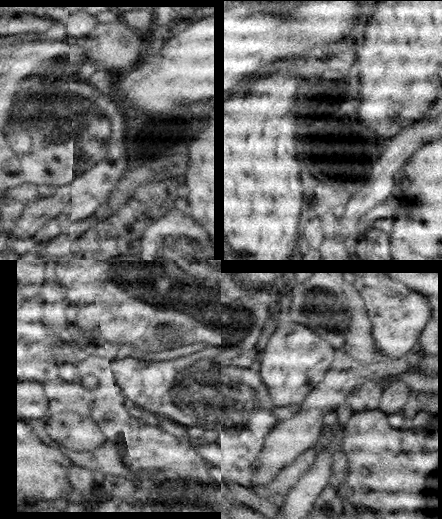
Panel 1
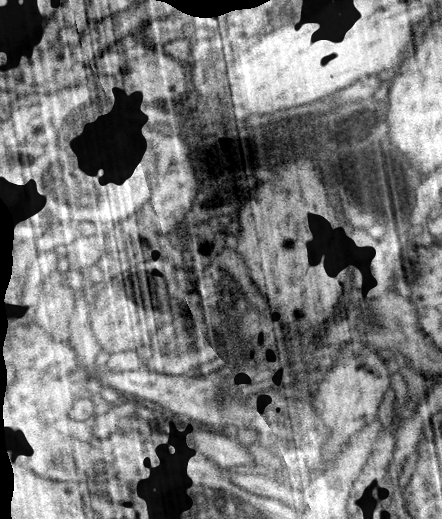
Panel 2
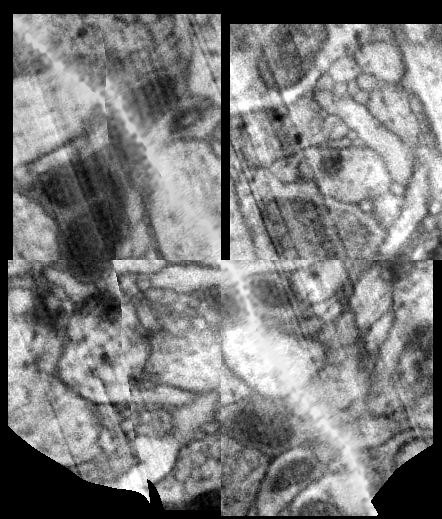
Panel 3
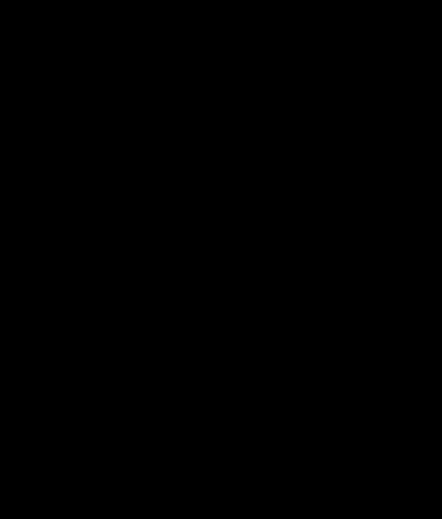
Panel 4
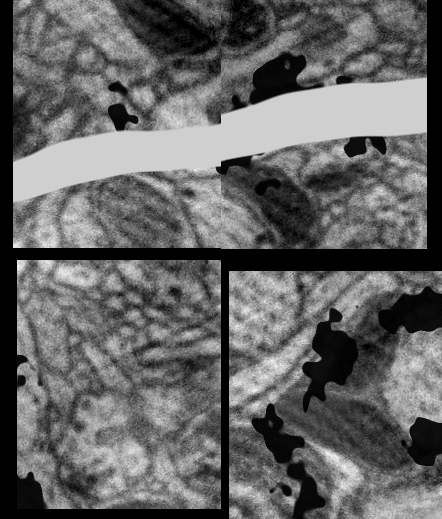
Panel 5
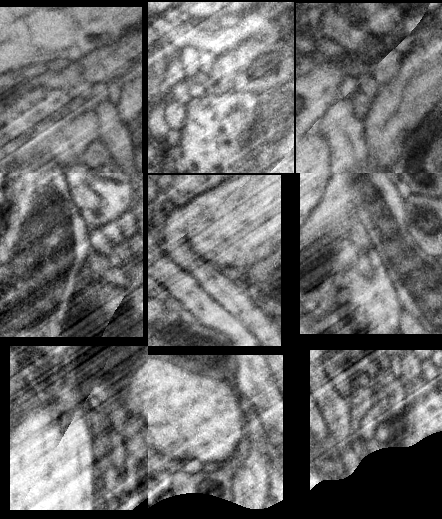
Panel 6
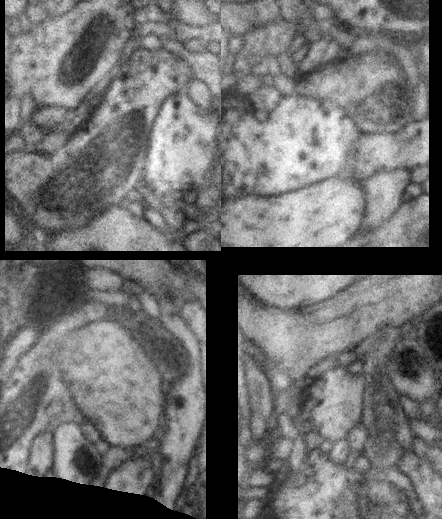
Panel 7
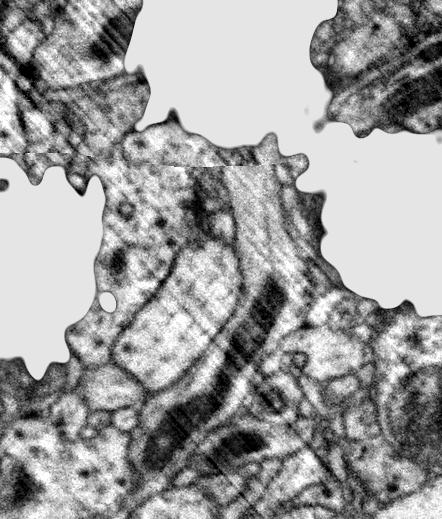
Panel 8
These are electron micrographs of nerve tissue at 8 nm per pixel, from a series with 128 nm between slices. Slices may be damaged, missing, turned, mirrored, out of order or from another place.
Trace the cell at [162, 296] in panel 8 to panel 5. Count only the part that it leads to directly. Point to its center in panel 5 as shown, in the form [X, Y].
[247, 296]

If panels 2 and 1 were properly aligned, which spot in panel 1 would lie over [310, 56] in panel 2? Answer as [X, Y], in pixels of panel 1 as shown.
[279, 28]

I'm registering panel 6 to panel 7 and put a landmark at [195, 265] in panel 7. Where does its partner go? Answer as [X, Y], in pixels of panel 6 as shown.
[197, 255]

